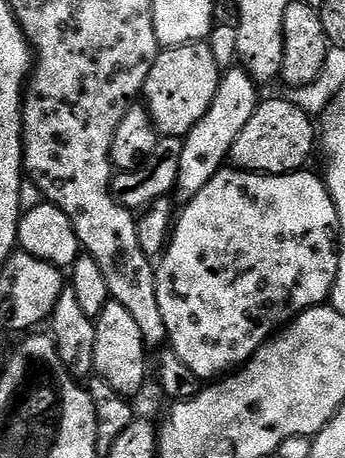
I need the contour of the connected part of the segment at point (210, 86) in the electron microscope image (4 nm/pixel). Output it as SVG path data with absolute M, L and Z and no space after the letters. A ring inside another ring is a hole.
M193 41L191 45L174 45L161 51L156 56L154 67L150 67L150 75L146 75L142 94L143 104L157 134L160 137L187 137L198 119L210 111L221 76L222 70L208 43Z

